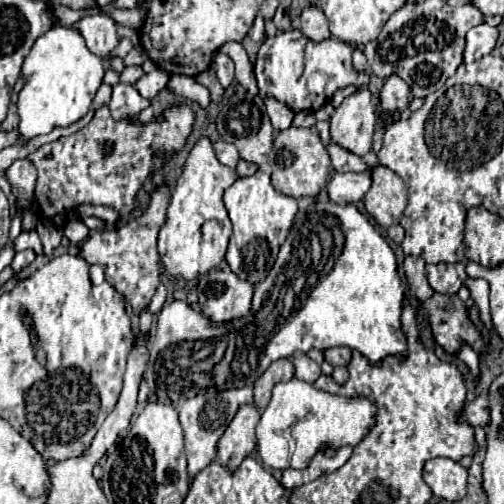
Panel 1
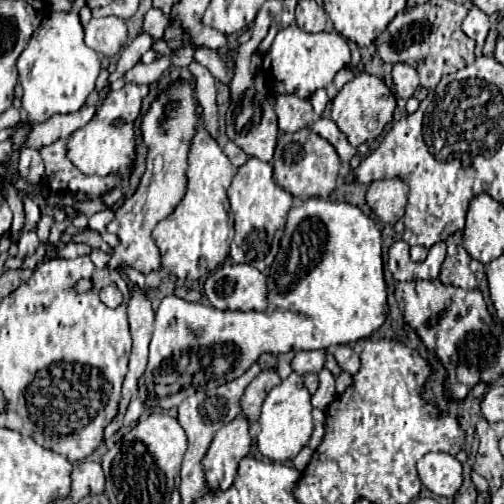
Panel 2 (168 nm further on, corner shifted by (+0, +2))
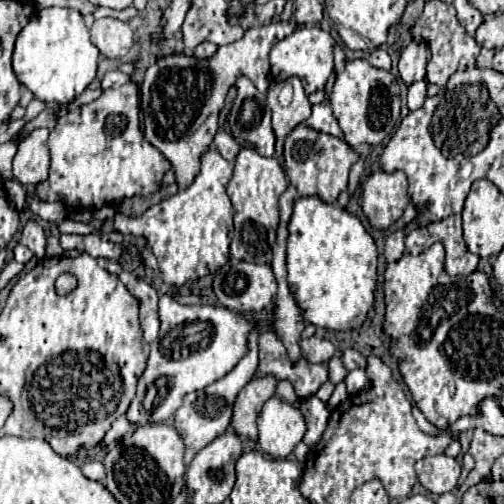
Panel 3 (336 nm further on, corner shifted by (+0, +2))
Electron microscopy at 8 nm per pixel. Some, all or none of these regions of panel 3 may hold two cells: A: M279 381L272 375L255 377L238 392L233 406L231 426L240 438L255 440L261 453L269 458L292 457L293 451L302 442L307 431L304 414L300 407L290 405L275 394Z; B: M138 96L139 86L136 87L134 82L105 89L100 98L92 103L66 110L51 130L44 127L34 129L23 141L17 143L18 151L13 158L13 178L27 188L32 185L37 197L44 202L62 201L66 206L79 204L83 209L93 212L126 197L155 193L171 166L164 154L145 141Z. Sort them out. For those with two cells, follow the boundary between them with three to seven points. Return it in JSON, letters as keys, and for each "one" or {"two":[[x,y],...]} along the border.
{"A":{"two":[[274,393],[263,404],[257,415],[256,440]]},"B":{"two":[[50,130],[46,139],[50,157],[48,174],[44,180],[34,187]]}}

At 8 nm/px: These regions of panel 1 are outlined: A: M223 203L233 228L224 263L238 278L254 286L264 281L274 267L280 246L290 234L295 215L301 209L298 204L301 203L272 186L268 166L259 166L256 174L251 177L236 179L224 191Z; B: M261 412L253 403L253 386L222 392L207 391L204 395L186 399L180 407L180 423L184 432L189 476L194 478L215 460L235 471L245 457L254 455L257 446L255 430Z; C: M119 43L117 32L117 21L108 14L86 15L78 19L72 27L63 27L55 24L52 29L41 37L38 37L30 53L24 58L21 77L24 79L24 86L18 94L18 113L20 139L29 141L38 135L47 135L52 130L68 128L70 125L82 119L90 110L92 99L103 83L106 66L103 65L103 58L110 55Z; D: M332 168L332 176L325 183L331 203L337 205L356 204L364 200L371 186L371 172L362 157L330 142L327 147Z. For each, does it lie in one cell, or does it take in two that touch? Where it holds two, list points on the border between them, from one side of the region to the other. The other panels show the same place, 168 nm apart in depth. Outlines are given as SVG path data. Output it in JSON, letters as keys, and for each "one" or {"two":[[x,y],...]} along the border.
{"A":"one","B":{"two":[[252,402],[244,403],[236,411],[223,431],[217,441],[217,459]]},"C":{"two":[[71,28],[74,28],[81,35],[85,46],[89,50],[102,58]]},"D":{"two":[[332,171],[351,171],[356,173],[369,171]]}}

